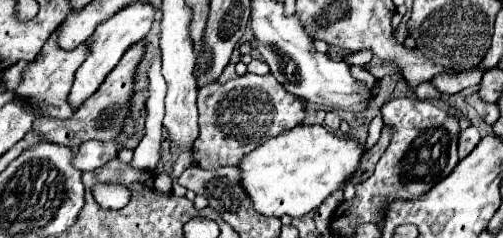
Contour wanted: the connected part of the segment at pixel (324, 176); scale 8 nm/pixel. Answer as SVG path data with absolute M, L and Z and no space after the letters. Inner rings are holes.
M297 126L269 138L251 154L245 154L239 162L239 184L259 214L277 218L287 214L299 218L319 208L331 192L341 188L341 184L359 168L363 152L365 148L357 140L335 136L323 126Z

